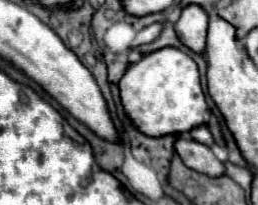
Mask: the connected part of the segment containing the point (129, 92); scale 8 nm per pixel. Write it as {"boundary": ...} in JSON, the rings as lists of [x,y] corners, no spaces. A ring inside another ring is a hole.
{"boundary":[[[175,47],[157,49],[143,55],[141,61],[129,65],[127,73],[119,81],[119,93],[127,117],[141,133],[149,137],[191,131],[205,121],[207,103],[201,89],[197,63],[187,53]]]}

